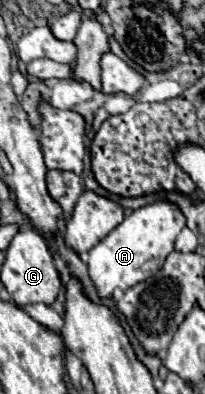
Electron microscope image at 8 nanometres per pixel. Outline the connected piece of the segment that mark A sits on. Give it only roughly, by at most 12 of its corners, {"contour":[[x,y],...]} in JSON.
{"contour":[[158,200],[90,250],[100,298],[154,276],[186,218]]}

